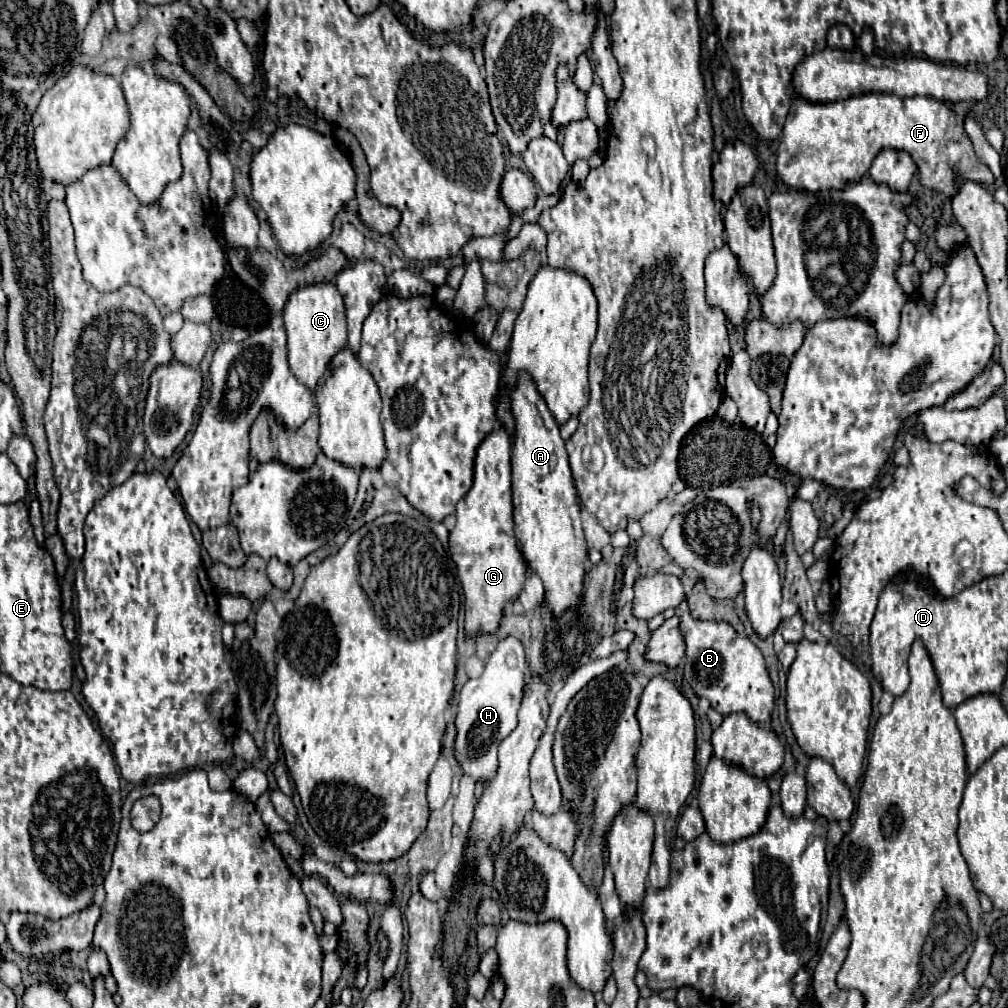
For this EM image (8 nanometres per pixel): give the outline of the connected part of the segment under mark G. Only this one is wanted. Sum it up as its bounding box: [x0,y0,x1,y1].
[450,427,526,633]

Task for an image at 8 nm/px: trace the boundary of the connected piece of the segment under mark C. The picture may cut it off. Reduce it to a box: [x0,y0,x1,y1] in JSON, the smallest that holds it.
[284,281,346,389]

